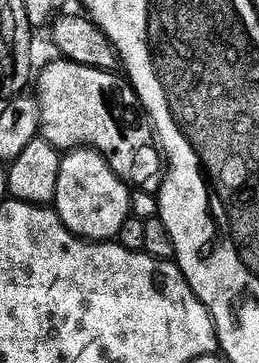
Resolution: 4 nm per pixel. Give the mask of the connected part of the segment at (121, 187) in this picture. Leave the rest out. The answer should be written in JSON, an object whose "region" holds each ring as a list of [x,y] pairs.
{"region":[[[74,149],[63,154],[60,170],[58,171],[58,191],[54,208],[60,222],[75,235],[83,237],[86,241],[108,243],[124,229],[124,224],[130,220],[132,193],[129,186],[121,181],[118,175],[108,165],[108,160],[94,149]]]}

